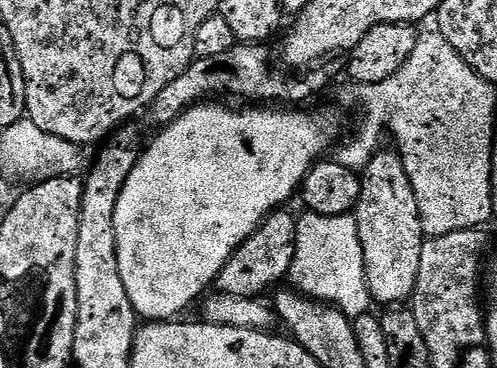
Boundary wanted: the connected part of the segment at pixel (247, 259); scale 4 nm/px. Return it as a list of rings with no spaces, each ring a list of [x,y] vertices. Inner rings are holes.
[[[288,209],[272,212],[220,270],[220,275],[215,281],[219,294],[235,299],[260,299],[263,291],[271,292],[277,286],[275,283],[279,279],[287,280],[296,248],[296,220],[297,216],[291,215]]]

